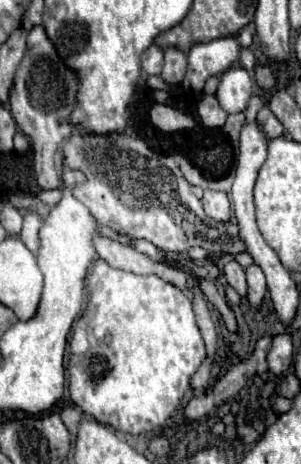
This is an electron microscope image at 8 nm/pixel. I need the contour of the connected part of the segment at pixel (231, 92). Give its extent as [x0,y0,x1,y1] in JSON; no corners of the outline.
[216,65,252,113]

